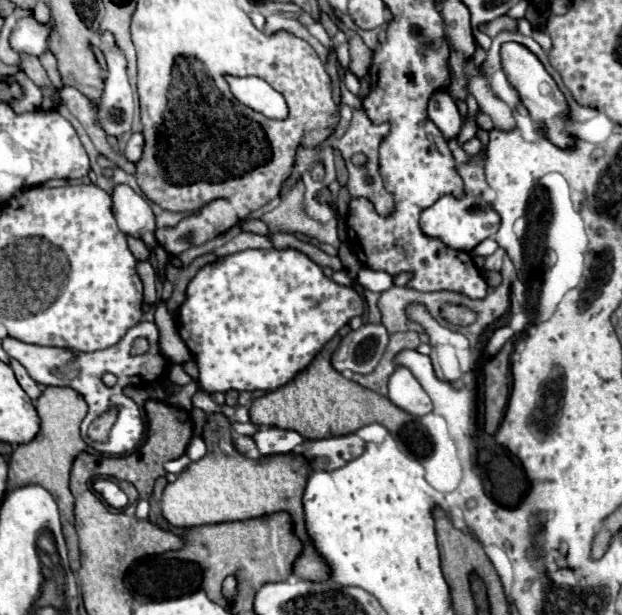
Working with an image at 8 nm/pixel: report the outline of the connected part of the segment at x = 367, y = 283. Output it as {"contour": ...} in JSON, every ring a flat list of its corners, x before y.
{"contour":[[360,268,358,272,358,284,366,290,372,290,372,292,384,292,392,286,392,276,386,274,386,272,376,272,376,270,370,270,370,268]]}

